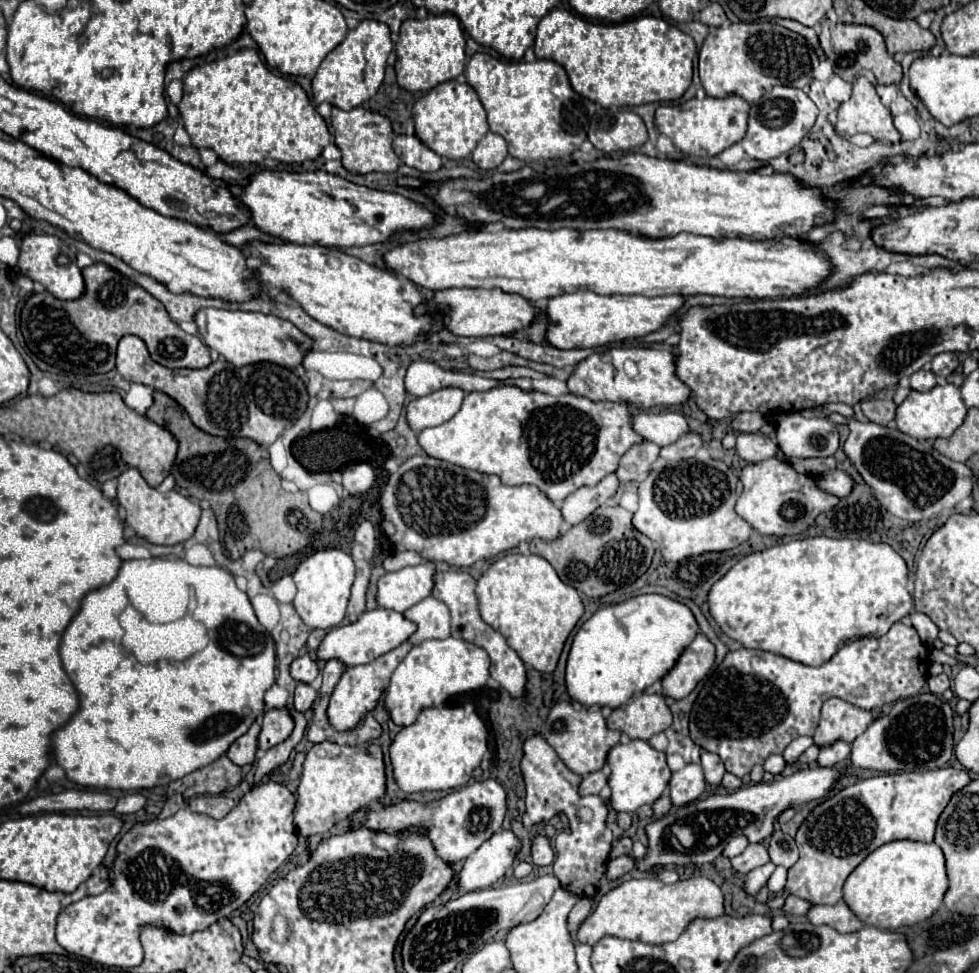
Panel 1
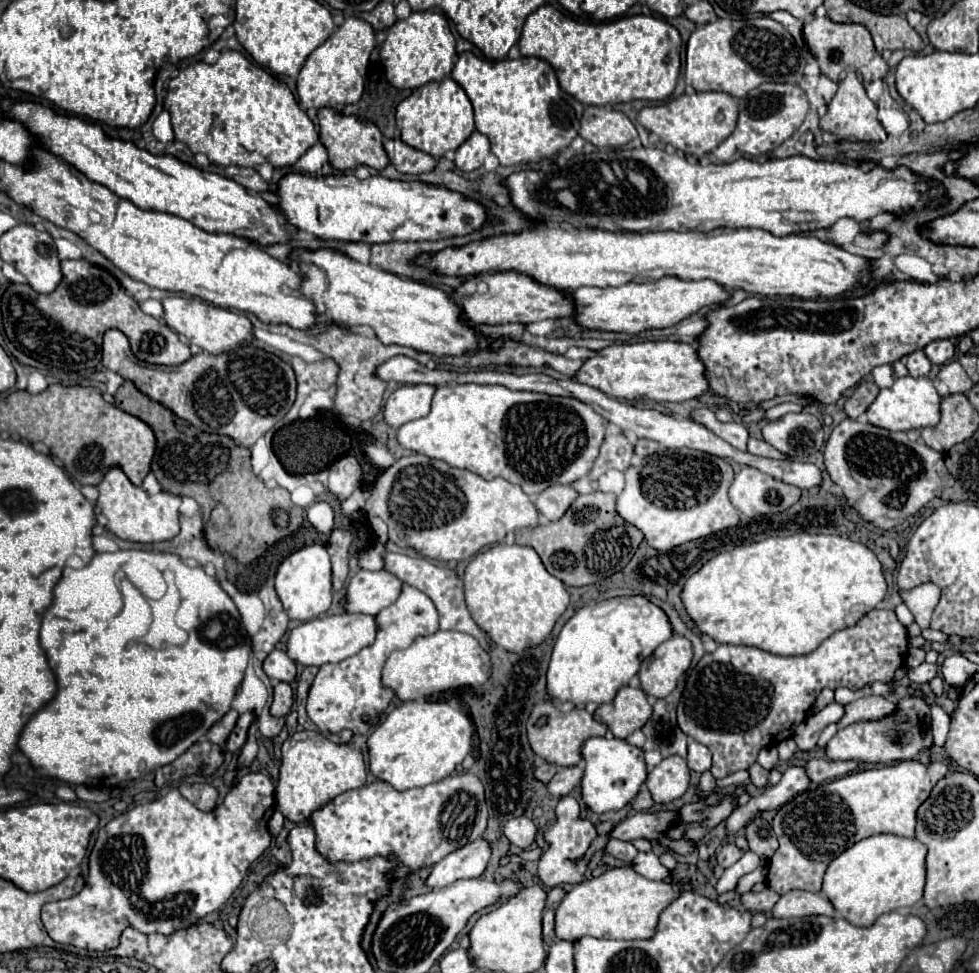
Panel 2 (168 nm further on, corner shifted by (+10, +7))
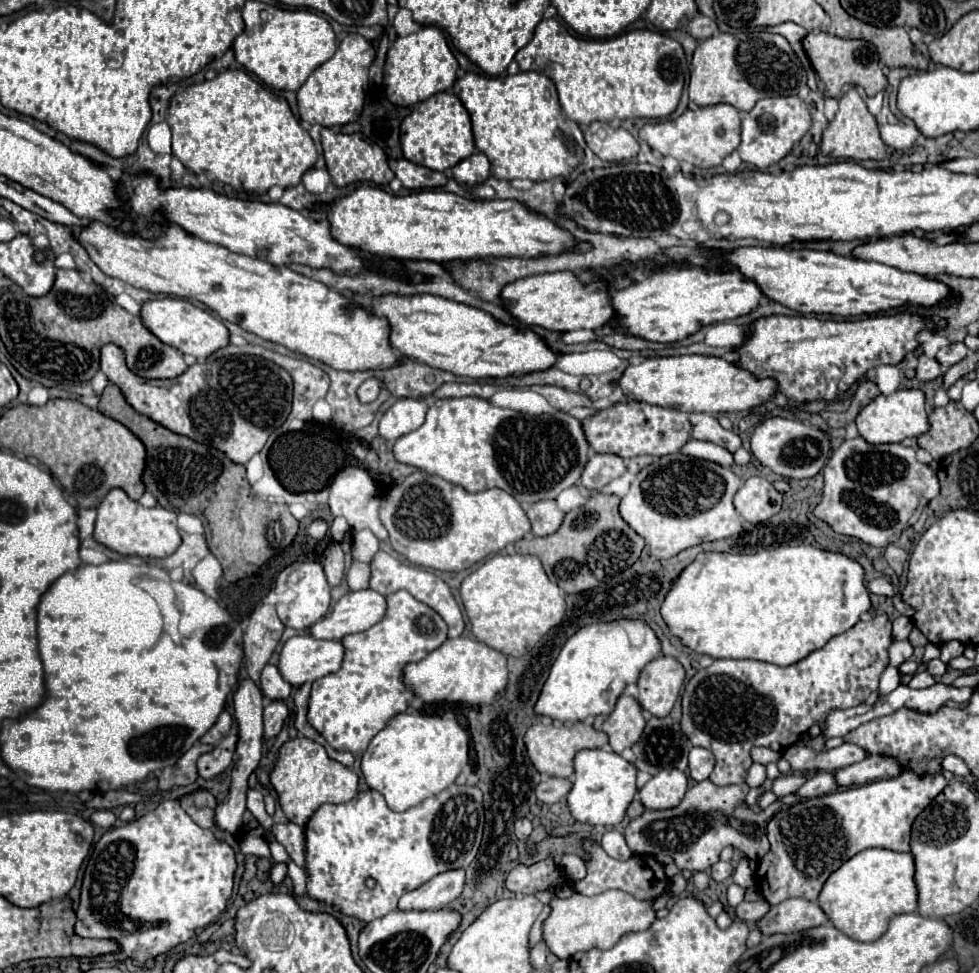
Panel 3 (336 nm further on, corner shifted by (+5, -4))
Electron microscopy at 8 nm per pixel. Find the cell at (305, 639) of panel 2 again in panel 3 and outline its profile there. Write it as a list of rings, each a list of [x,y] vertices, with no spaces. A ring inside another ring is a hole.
[[[308,633],[290,637],[280,653],[278,669],[290,685],[300,687],[306,681],[316,681],[336,673],[344,661],[344,645],[334,639],[314,639]]]

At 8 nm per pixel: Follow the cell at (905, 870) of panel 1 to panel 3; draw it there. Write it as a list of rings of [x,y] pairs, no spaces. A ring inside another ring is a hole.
[[[864,849],[828,877],[818,903],[834,927],[848,937],[856,941],[876,941],[882,933],[886,933],[894,915],[918,911],[918,887],[914,873],[916,865],[912,853]]]

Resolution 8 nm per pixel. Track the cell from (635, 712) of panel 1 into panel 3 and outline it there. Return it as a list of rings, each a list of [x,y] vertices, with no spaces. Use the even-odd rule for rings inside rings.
[[[622,695],[610,715],[596,717],[594,727],[610,737],[612,751],[622,753],[626,747],[632,747],[640,739],[646,727],[644,709],[634,697]]]

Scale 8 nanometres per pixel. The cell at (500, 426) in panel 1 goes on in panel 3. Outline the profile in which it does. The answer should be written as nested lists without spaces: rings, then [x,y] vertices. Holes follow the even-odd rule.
[[[480,397],[446,399],[440,407],[430,407],[424,425],[408,435],[402,435],[394,443],[394,455],[400,463],[440,475],[454,485],[462,485],[470,493],[486,491],[492,487],[504,489],[522,505],[532,505],[542,499],[556,499],[560,491],[576,485],[588,463],[588,453],[590,445],[586,441],[584,427],[570,413],[556,409],[544,415],[528,415],[514,409],[496,407]]]

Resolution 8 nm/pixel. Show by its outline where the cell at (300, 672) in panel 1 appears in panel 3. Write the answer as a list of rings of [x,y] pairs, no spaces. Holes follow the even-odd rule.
[[[266,665],[266,669],[262,671],[260,687],[268,699],[280,699],[280,701],[288,699],[292,691],[292,685],[280,675],[276,665]]]

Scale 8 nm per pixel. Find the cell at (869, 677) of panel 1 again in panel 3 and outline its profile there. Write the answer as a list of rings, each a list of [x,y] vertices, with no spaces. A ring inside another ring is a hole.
[[[878,613],[872,619],[864,619],[842,635],[832,637],[822,649],[810,653],[806,659],[780,667],[764,661],[740,661],[740,659],[716,659],[710,667],[700,669],[686,685],[682,695],[682,731],[692,745],[704,747],[714,753],[716,767],[710,775],[714,785],[744,783],[752,765],[750,749],[754,745],[770,747],[778,753],[792,747],[802,735],[808,733],[812,723],[824,725],[826,715],[836,707],[856,707],[878,689],[880,675],[888,667],[888,647],[894,643],[892,623],[886,613]]]

